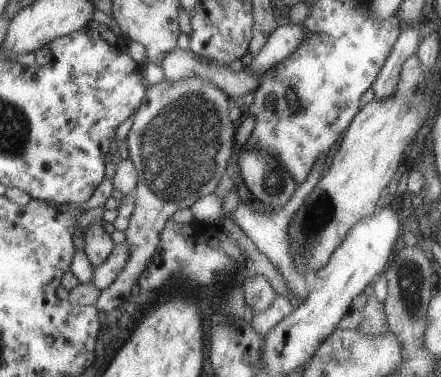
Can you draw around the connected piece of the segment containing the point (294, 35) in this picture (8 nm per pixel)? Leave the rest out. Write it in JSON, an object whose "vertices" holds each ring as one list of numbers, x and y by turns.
{"vertices":[[300,22,293,25,277,26,267,37,262,49,253,56,253,61,248,69,253,74,262,74,271,65,282,61,290,55,305,40,306,26]]}

